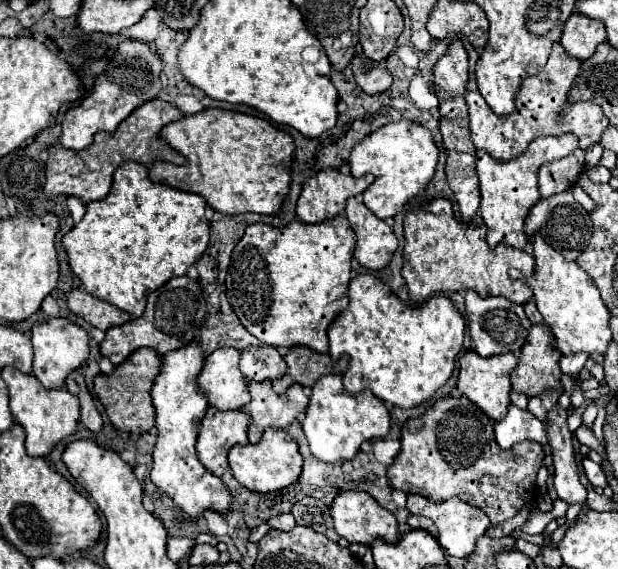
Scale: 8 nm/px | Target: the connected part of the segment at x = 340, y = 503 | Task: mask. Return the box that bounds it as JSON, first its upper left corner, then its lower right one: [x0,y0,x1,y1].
[331,491,399,545]

